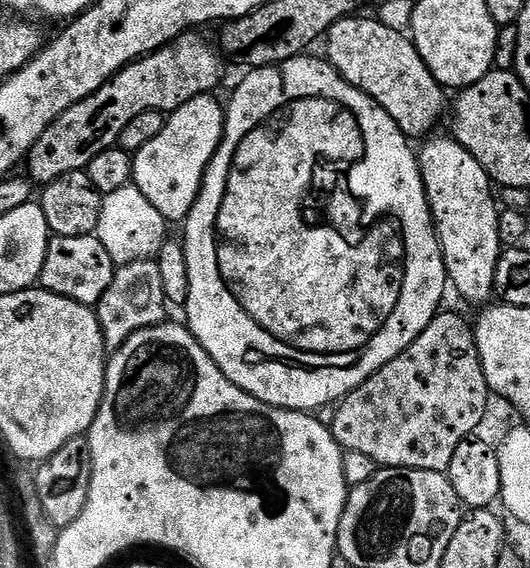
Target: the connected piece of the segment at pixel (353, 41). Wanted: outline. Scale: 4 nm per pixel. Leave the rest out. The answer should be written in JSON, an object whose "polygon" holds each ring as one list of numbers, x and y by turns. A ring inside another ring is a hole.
{"polygon":[[376,17,356,18,340,19,328,30,328,62,343,79,350,81,350,85,359,87,375,103,382,105,404,135,427,136,427,131,439,121,444,111,445,88,431,75,407,34,388,29]]}

